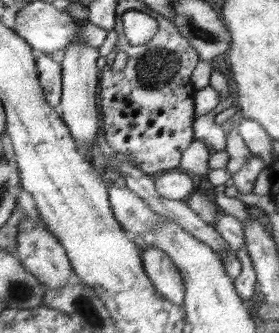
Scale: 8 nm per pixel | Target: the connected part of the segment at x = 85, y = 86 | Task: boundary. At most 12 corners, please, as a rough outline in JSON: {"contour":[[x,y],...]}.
{"contour":[[72,40],[58,113],[81,149],[97,136],[98,49]]}

